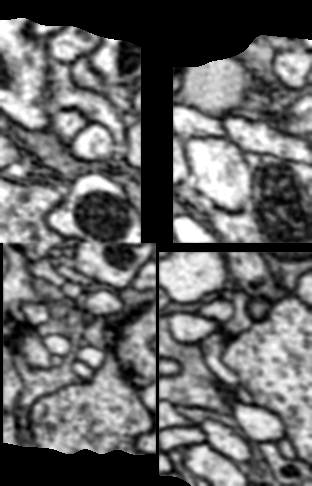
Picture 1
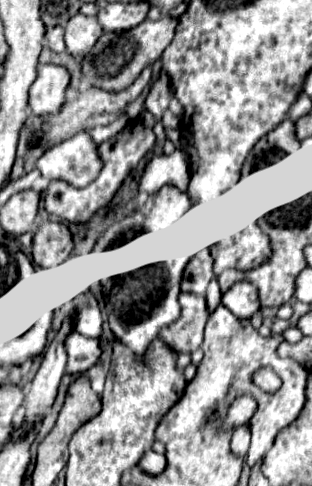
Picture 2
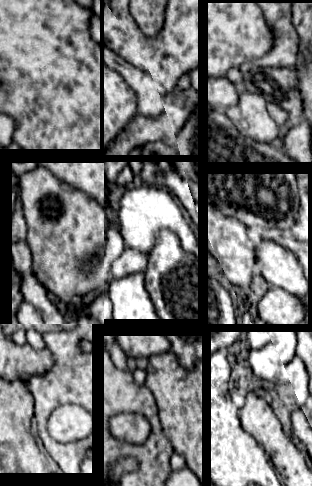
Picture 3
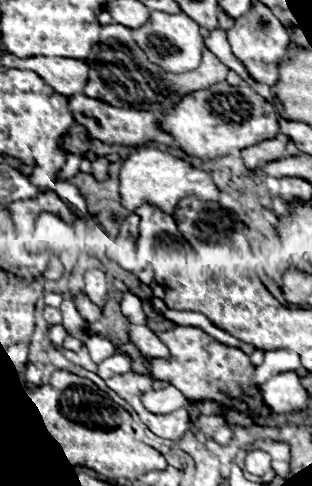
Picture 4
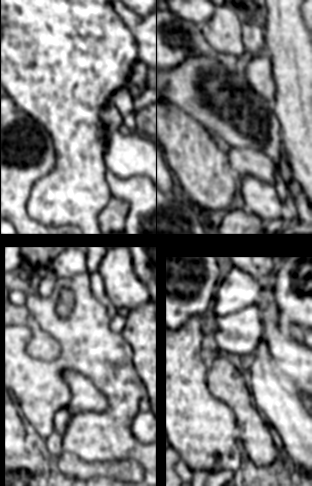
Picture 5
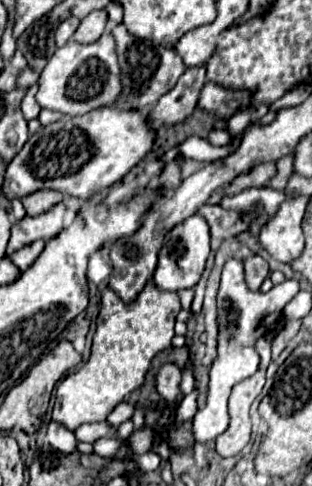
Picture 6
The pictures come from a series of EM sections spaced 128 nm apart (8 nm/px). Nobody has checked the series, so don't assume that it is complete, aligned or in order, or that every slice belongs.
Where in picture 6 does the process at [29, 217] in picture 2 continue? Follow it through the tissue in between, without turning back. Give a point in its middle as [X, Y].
[80, 157]

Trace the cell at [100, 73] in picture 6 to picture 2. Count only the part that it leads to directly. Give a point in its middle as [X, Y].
[82, 33]

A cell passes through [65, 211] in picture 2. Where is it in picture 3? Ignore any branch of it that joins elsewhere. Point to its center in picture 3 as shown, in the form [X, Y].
[226, 241]

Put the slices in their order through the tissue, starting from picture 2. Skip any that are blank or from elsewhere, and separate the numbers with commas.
2, 5, 3, 1, 4, 6

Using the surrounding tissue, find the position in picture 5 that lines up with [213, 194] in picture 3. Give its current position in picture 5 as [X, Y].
[188, 105]

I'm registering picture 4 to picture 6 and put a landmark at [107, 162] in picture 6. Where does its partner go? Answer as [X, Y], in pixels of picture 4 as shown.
[186, 136]

